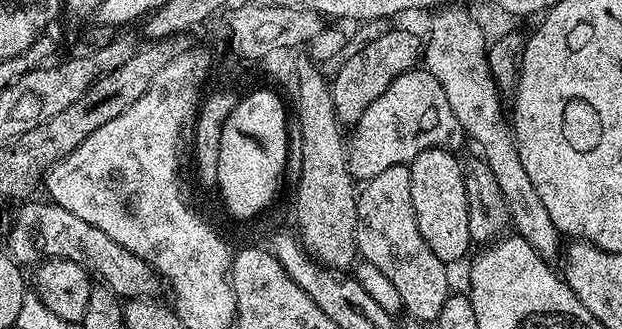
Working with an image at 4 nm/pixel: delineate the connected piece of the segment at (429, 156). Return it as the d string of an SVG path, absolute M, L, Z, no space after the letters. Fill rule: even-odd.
M433 147L420 153L408 165L412 209L416 213L416 225L420 225L420 237L428 241L428 249L432 249L432 253L436 253L436 257L440 257L440 261L447 265L453 265L457 259L465 260L472 251L468 233L468 193L464 189L464 167L458 164L453 154L457 155L453 150Z

